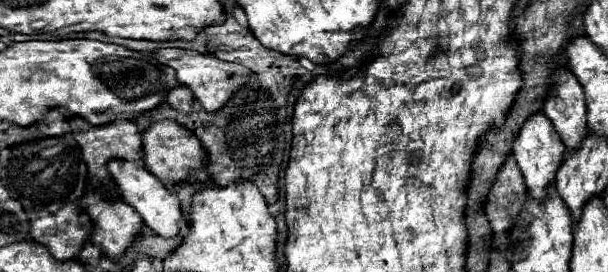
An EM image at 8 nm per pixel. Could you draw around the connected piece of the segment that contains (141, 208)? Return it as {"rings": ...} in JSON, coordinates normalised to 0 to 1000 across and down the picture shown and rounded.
{"rings":[[[183,585],[176,599],[179,643],[186,651],[199,724],[206,732],[206,746],[212,746],[235,805],[235,820],[242,835],[248,835],[258,864],[268,871],[288,871],[294,857],[294,820],[301,805],[301,783],[294,768],[294,732],[288,717],[281,717],[281,702],[271,688],[268,665],[262,665],[252,636],[245,636],[235,607],[222,599],[222,592],[206,592],[206,585]]]}

